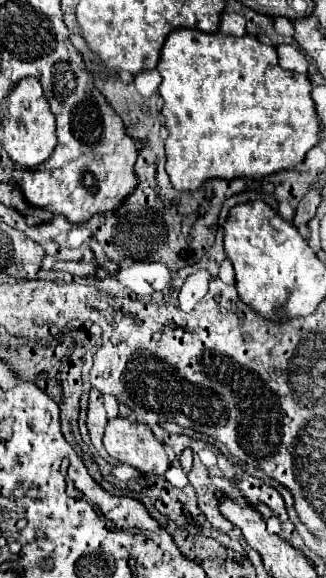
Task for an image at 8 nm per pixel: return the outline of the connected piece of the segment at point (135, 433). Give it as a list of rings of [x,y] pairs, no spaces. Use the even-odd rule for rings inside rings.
[[[122,416],[108,420],[104,448],[118,462],[138,468],[144,474],[162,476],[170,466],[164,444],[156,440],[152,430],[146,424],[130,422]]]

